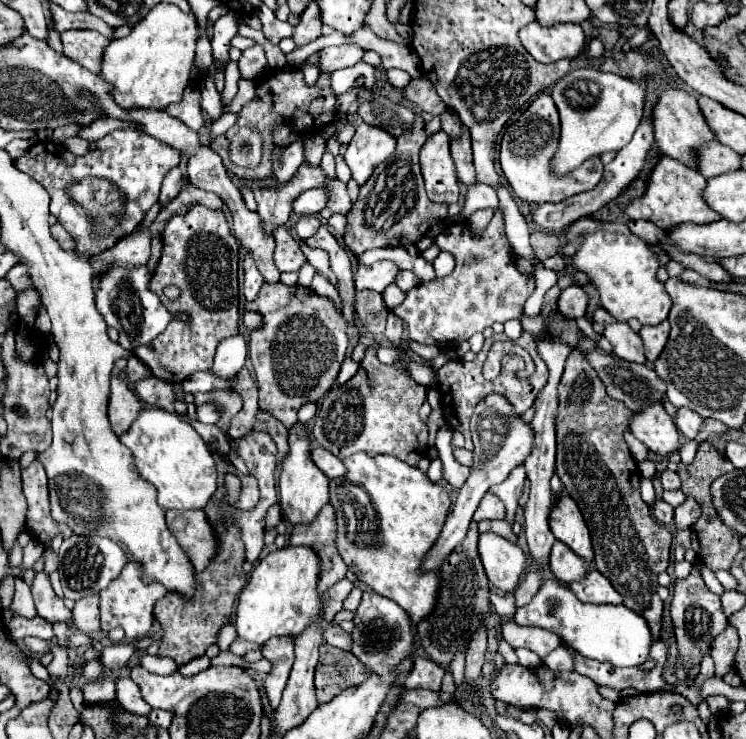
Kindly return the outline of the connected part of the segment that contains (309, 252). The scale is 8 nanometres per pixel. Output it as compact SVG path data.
M300 241L300 248L317 272L325 276L337 288L337 278L330 269L328 254L321 249L309 248L304 241Z

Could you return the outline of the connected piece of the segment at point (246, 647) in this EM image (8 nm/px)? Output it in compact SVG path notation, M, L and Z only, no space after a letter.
M235 640L235 642L231 644L231 652L237 654L237 656L243 656L245 652L249 652L249 650L259 650L259 648L261 648L261 644L251 644L251 642L245 642L245 640Z

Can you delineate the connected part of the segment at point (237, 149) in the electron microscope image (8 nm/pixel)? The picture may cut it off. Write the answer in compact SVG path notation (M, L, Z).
M241 128L231 140L229 154L231 154L231 160L239 166L257 166L261 160L259 132L249 130L249 128Z

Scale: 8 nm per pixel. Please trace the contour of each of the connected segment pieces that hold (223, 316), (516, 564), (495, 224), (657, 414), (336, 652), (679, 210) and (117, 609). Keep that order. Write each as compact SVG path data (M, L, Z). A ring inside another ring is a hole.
M193 204L187 214L171 216L161 232L161 242L163 254L153 272L151 290L165 296L163 288L173 284L181 290L181 296L177 300L165 298L173 320L151 344L135 348L135 356L155 378L181 384L195 372L209 370L219 342L239 334L239 244L229 230L225 214L199 204ZM175 314L187 314L189 322L181 322Z
M483 532L479 536L479 556L489 582L503 592L515 592L519 578L527 568L523 550L509 540L503 540L503 536Z
M495 214L487 230L479 234L471 232L467 222L451 222L451 226L435 238L435 246L451 252L457 264L449 276L411 288L403 304L393 310L403 318L411 340L451 350L495 322L521 318L523 304L535 290L535 278L531 274L521 274L515 268L515 260L511 260L509 254L509 242L503 238L505 232L499 214Z
M661 402L647 404L647 408L633 412L629 420L629 430L657 456L667 456L679 450L679 430L675 428L671 416L665 412Z
M323 644L319 648L319 664L315 668L317 700L329 702L345 688L357 686L367 678L367 670L355 654Z
M661 152L659 160L655 162L655 168L651 170L647 178L645 192L637 198L631 198L631 202L623 208L623 212L633 220L649 220L663 230L683 224L683 222L695 222L695 224L715 222L719 220L719 214L713 212L701 198L703 188L705 188L705 178L699 172L679 164L679 160L665 156Z
M129 562L121 576L111 582L103 592L99 592L99 610L101 610L101 630L109 632L111 628L123 628L125 638L129 642L135 642L149 634L153 626L153 604L167 594L167 588L163 588L159 582L143 582L143 566Z

